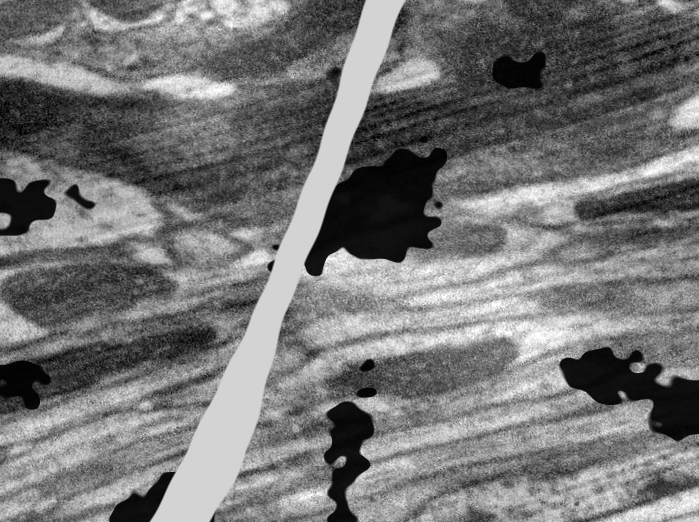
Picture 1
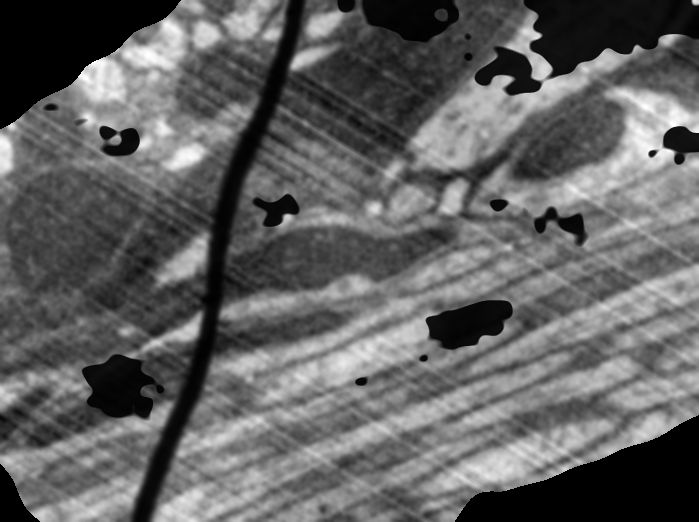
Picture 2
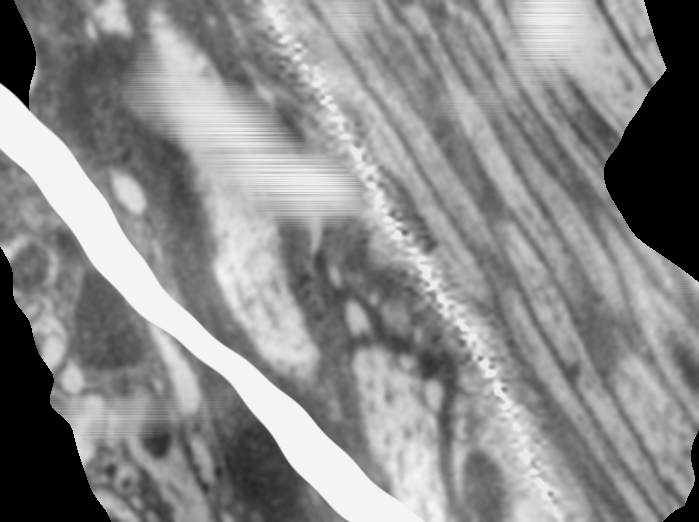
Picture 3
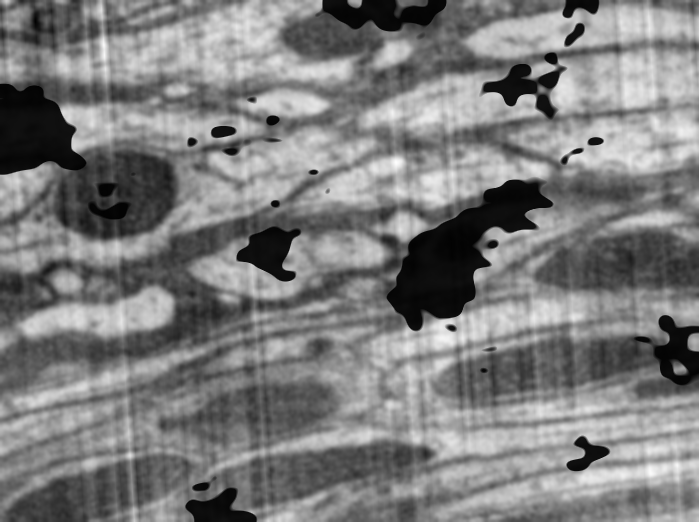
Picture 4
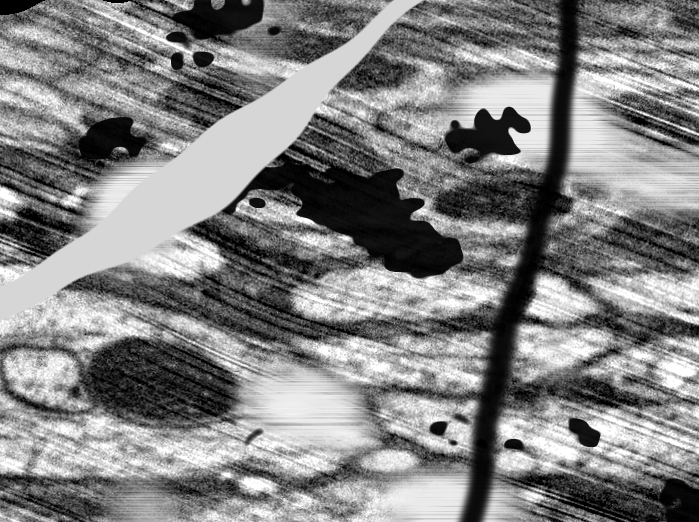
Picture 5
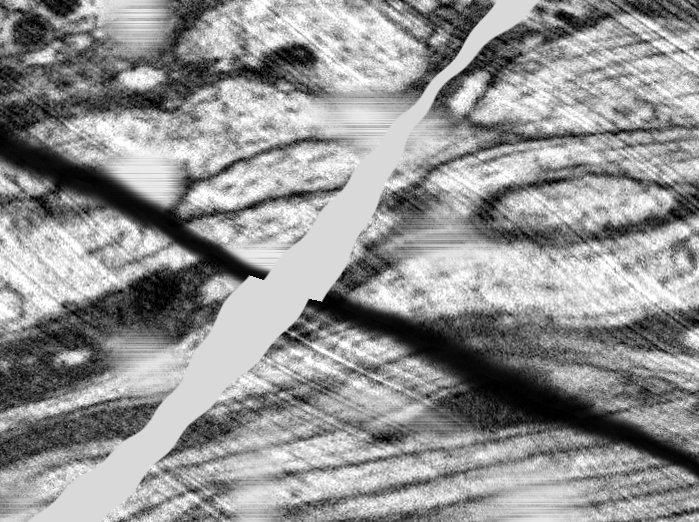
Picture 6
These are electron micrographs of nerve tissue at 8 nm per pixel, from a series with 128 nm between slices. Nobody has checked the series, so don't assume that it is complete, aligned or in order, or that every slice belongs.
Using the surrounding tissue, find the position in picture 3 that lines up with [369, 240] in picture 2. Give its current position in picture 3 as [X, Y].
[388, 295]

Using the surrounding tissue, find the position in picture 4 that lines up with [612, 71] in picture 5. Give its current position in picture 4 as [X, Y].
[648, 426]

